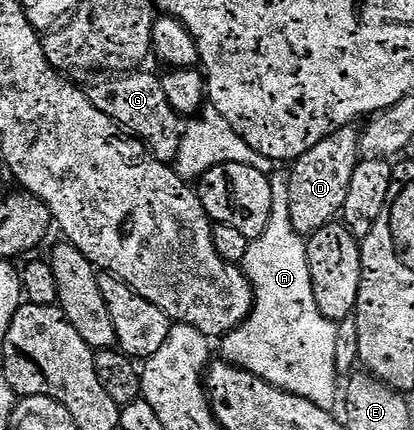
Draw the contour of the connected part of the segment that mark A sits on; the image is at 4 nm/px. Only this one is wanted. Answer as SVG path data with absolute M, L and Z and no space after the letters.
M274 218L270 222L266 222L266 230L262 230L262 234L257 240L249 240L248 249L246 250L246 258L242 262L244 273L248 275L248 281L252 287L252 313L245 318L241 324L223 337L218 344L218 352L222 355L223 363L232 364L235 368L246 370L250 374L254 374L258 378L262 378L266 382L270 382L275 388L280 388L284 392L289 392L295 396L306 398L307 401L314 402L319 409L332 412L335 404L338 404L340 394L340 382L338 386L338 373L334 366L335 361L335 339L337 338L336 324L322 314L322 310L318 310L318 302L314 302L314 286L310 282L310 262L308 261L308 245L305 237L298 234L296 230L291 228L287 223L281 222Z

